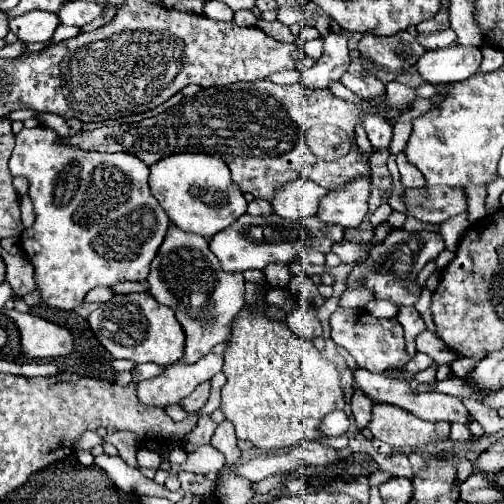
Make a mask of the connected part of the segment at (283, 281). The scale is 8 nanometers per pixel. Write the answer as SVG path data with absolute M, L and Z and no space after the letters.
M281 263L270 264L264 269L264 274L273 288L281 289L287 287L292 276L288 270L288 264Z

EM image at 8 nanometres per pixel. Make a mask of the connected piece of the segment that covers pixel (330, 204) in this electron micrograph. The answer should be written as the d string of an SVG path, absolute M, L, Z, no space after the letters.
M357 176L353 182L329 190L319 202L317 216L325 222L339 224L343 228L357 228L365 214L371 196L371 176Z

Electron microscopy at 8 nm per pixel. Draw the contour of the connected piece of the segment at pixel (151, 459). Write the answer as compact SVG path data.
M139 450L137 452L137 462L139 462L139 466L145 466L145 468L159 468L161 466L161 456L159 454L155 454L155 452L149 452L149 450Z

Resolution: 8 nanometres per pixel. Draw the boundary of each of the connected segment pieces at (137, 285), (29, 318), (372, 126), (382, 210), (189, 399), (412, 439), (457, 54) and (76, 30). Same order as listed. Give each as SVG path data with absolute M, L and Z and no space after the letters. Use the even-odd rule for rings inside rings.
M120 282L111 288L115 294L129 294L133 292L145 292L148 289L147 283L141 282Z
M17 310L5 312L15 320L21 332L21 348L33 358L67 356L73 350L73 336L67 328L47 322L35 314L21 314Z
M369 114L365 120L363 120L363 128L367 132L367 138L369 142L375 146L375 148L387 148L389 142L391 142L391 136L393 136L393 126L383 120L383 116L377 116L377 114Z
M381 204L381 206L379 206L379 208L370 217L370 222L373 228L375 229L381 223L385 222L392 211L392 208L388 204Z
M205 382L205 384L201 384L199 388L195 388L189 396L185 396L179 404L181 404L181 408L185 410L185 412L197 412L197 410L201 410L203 406L205 406L205 402L209 400L209 382Z
M373 404L369 430L377 440L397 450L409 450L449 438L447 422L427 422L393 404Z
M453 42L445 48L425 52L417 62L417 70L421 78L431 84L447 84L467 80L477 74L481 60L483 56L479 48Z
M60 25L54 32L52 36L52 42L49 45L57 44L57 42L61 42L61 40L66 40L71 37L75 37L80 33L81 29L79 27Z

